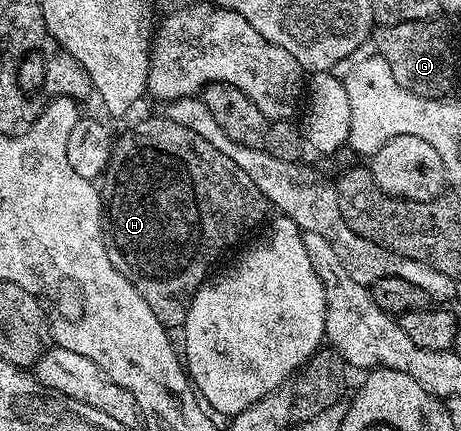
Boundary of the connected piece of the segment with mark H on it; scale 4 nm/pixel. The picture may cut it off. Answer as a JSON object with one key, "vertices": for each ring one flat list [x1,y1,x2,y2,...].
{"vertices":[[165,115,132,126,119,141,117,138,113,142,100,192,106,250,112,267,144,295,144,303,152,307,152,315,170,331,177,325,185,326,192,299,198,288,206,284,212,273,210,268,221,259,222,252,232,248,249,229,267,220,266,196,248,179,248,174,240,171,228,155,216,151,208,139,188,127,180,127,180,123,172,123]]}

